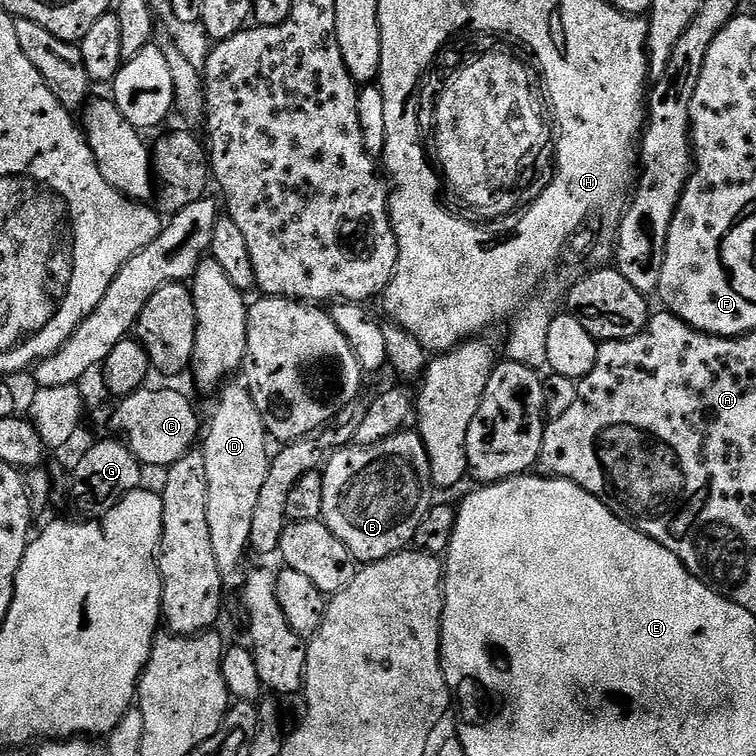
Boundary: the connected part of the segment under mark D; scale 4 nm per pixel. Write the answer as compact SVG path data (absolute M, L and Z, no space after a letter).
M227 383L220 391L220 402L210 424L206 430L202 451L206 458L207 478L207 517L209 519L210 542L214 551L214 558L218 563L218 574L222 577L224 589L227 593L235 593L244 587L245 568L242 562L248 554L251 519L254 518L255 503L258 502L259 491L266 480L271 464L270 451L268 452L268 435L265 424L258 408L254 405L253 396L249 394L243 384Z

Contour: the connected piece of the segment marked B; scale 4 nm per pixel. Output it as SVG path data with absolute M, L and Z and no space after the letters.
M401 430L382 442L374 442L370 446L353 443L351 446L345 446L333 451L329 456L332 457L329 458L328 465L326 465L326 460L322 468L322 519L324 525L344 543L346 550L350 550L350 554L356 561L364 564L373 564L375 560L392 556L395 552L405 551L416 539L418 522L422 522L422 518L426 518L426 514L432 509L434 503L434 497L432 497L434 485L432 483L432 475L430 474L430 458L426 454L426 446L422 442L419 432L415 430Z

